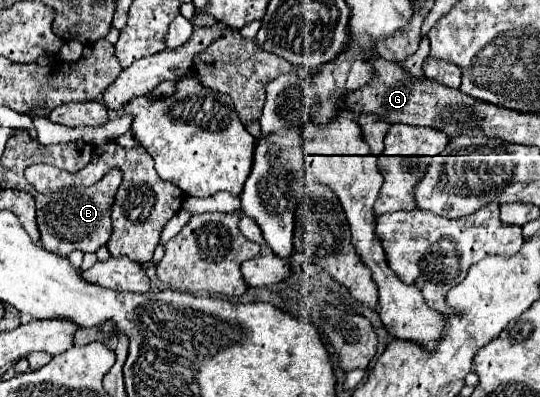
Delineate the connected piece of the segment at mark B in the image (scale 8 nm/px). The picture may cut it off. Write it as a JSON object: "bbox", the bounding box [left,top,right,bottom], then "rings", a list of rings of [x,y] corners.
{"bbox":[37,171,121,257],"rings":[[[109,171],[99,183],[93,185],[93,191],[67,189],[63,191],[63,197],[53,197],[53,213],[37,213],[41,245],[47,251],[65,257],[75,249],[83,253],[95,253],[99,247],[107,245],[111,237],[111,205],[119,183],[121,175],[117,171]]]}

